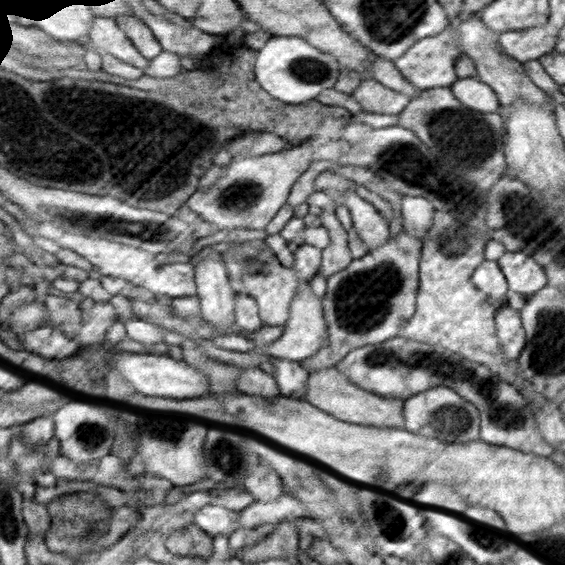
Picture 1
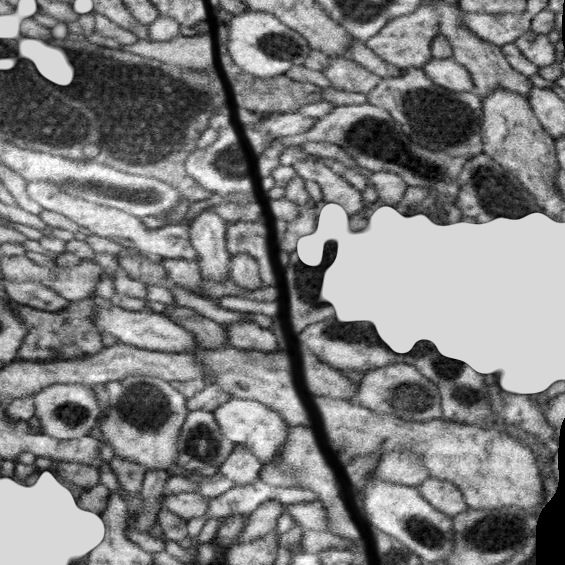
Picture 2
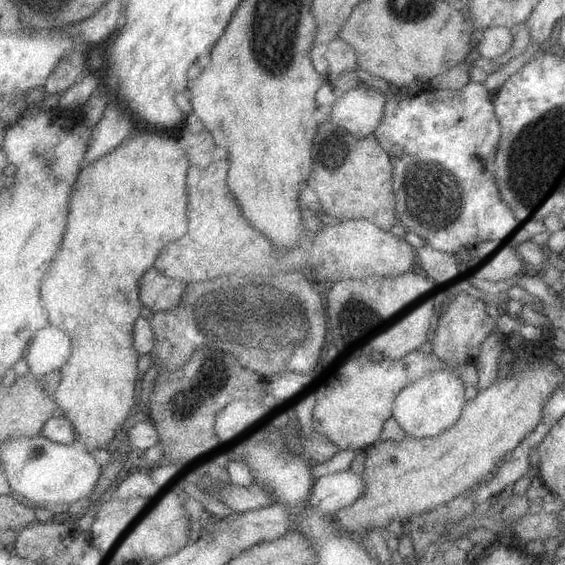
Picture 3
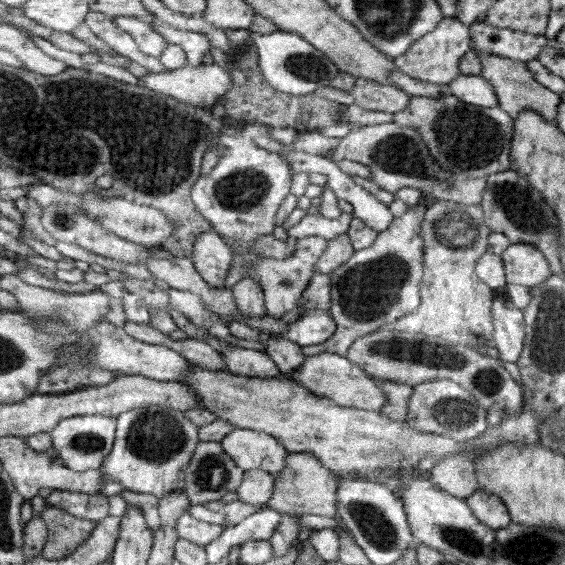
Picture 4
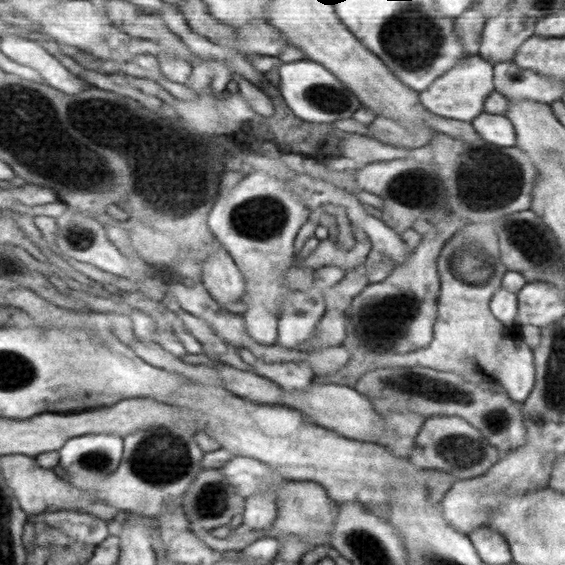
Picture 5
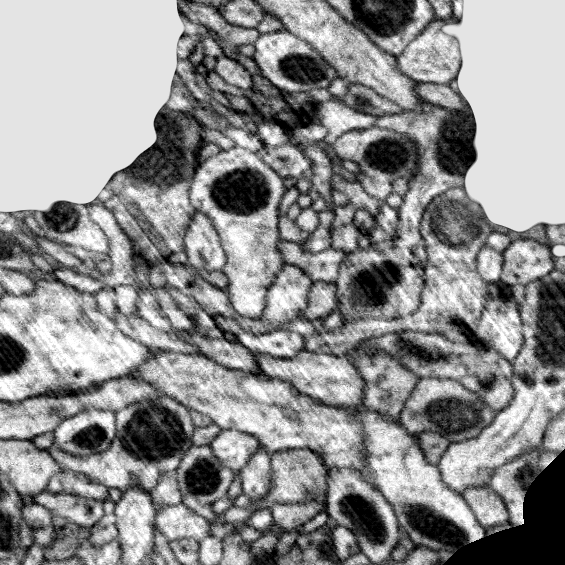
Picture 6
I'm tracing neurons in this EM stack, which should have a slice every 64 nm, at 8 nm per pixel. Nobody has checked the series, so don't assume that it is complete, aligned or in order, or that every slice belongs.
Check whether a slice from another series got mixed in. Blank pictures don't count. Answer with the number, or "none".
3

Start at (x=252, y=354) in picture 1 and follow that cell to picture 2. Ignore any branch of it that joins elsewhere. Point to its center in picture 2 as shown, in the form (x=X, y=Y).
(x=212, y=311)

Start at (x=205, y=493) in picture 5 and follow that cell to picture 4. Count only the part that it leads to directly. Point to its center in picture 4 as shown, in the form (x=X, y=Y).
(x=212, y=474)

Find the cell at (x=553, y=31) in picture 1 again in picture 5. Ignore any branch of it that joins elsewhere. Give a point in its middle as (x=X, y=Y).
(x=512, y=82)

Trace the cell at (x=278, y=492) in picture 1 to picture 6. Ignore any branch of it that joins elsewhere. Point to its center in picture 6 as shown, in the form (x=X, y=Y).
(x=256, y=479)

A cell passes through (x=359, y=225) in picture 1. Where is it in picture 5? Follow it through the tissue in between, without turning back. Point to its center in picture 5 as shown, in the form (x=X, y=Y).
(x=315, y=192)

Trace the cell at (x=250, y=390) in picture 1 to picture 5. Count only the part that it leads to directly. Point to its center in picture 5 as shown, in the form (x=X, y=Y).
(x=250, y=385)

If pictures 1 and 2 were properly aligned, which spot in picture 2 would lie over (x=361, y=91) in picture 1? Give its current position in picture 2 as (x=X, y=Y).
(x=333, y=68)

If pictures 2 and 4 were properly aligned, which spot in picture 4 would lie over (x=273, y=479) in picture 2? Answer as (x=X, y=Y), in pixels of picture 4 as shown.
(x=288, y=506)

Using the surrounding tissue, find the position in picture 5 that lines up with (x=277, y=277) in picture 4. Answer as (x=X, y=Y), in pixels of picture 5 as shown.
(x=291, y=306)

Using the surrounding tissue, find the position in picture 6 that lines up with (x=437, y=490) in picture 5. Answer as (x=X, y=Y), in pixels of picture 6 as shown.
(x=432, y=454)

